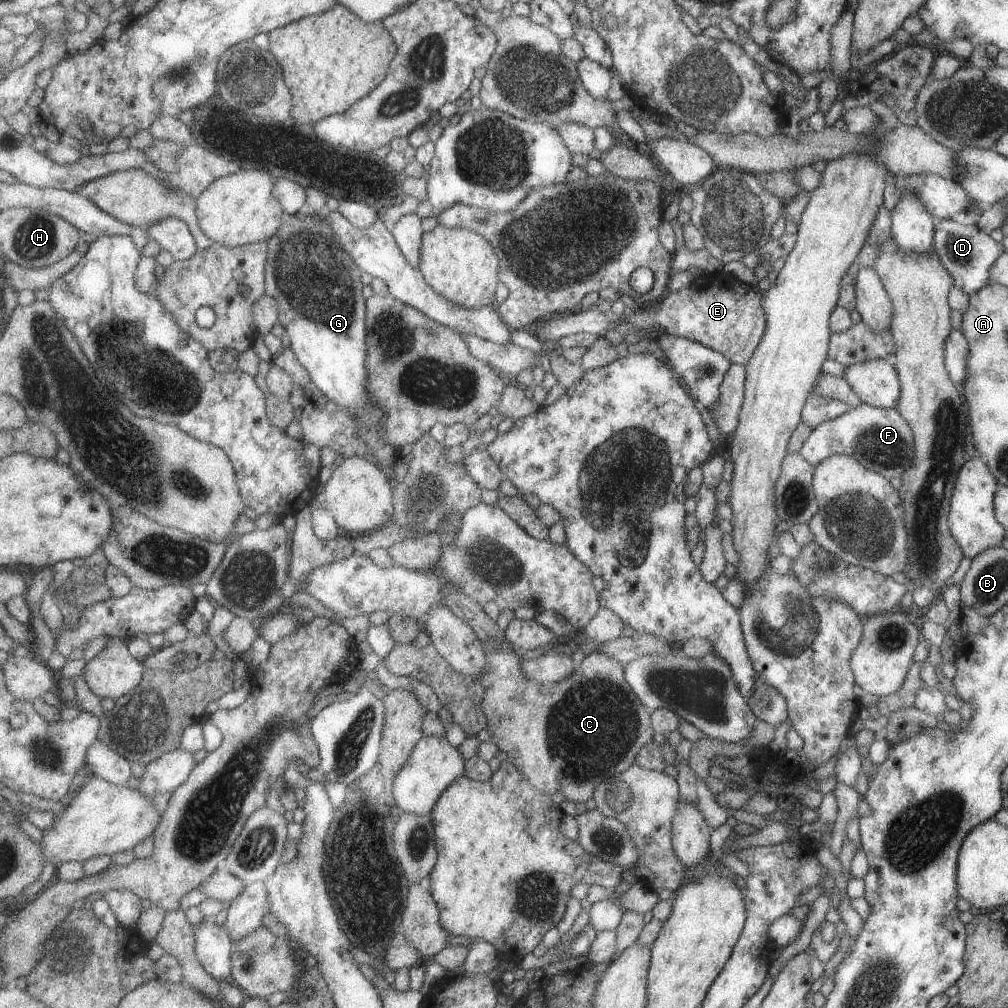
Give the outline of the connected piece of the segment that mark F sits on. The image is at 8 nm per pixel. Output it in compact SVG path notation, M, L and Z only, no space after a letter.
M861 403L811 429L799 453L812 467L824 458L840 454L851 456L857 464L880 474L883 478L900 478L901 474L912 465L913 433L897 410Z

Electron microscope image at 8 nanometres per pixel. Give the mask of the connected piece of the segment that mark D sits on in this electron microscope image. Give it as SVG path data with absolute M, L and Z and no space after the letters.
M945 219L933 226L932 253L949 272L954 286L971 295L989 283L989 270L993 262L1003 253L1003 246L1001 242L993 241L975 225L963 225L952 219Z

